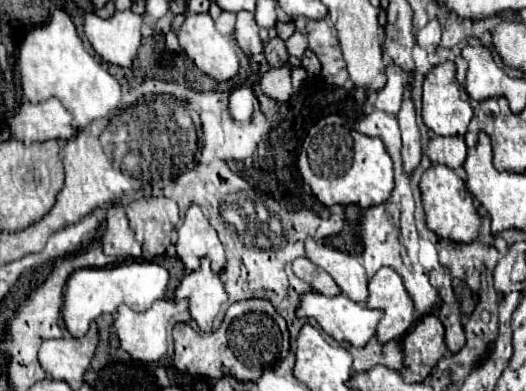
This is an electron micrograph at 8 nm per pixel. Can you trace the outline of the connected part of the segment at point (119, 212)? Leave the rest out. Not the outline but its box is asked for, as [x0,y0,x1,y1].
[101,205,141,259]

